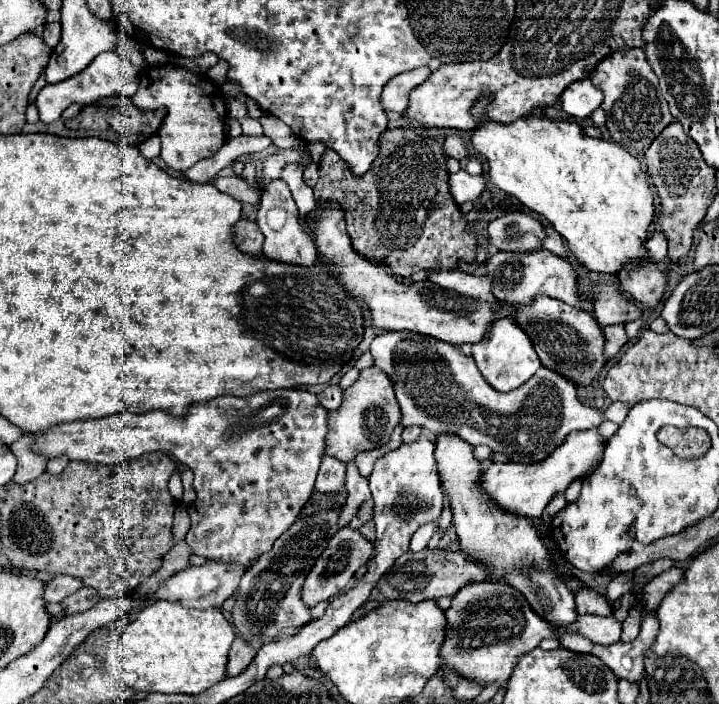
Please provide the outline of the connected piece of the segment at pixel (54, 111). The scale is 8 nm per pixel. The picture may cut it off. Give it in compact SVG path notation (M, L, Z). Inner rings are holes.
M105 51L103 55L99 55L99 59L95 59L85 71L81 71L79 75L67 79L67 81L61 81L61 83L55 83L55 85L45 85L39 95L37 95L37 111L39 111L39 119L43 123L53 123L61 117L61 113L73 105L73 103L79 103L79 105L91 105L103 97L111 97L113 95L133 95L137 91L137 83L139 83L139 71L123 61L115 51Z

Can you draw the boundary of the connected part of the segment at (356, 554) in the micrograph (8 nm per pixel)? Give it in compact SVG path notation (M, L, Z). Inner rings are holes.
M349 527L339 529L333 537L331 543L327 543L327 549L323 551L323 555L319 555L317 563L311 567L311 571L307 573L307 579L303 583L303 591L301 591L301 599L305 607L315 607L319 601L327 601L339 593L343 593L347 589L347 585L351 583L355 571L365 565L369 561L369 557L373 555L373 543L369 543L367 539L363 539L359 535L359 531L353 531Z

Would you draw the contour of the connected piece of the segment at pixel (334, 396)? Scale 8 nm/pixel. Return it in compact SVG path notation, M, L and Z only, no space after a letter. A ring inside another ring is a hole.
M327 385L327 387L317 395L319 405L325 407L327 411L331 411L335 405L341 405L341 397L343 397L343 393L341 393L341 389L339 389L337 385Z

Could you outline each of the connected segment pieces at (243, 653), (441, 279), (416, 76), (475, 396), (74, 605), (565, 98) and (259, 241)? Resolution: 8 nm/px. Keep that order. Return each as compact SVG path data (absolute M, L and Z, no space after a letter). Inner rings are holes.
M237 637L233 647L231 647L231 651L229 651L229 665L227 665L229 669L227 669L227 675L233 677L233 675L243 673L245 667L253 661L255 653L257 653L257 649L251 643L247 643L245 639Z
M431 271L427 273L427 279L433 281L435 285L447 287L447 289L455 289L457 293L469 295L477 301L485 301L485 303L495 303L497 299L491 295L491 281L481 275L481 277L473 277L461 271Z
M419 67L419 69L405 71L405 73L393 77L385 85L385 89L381 93L383 107L387 111L399 111L399 113L403 113L407 109L407 99L409 99L411 89L415 89L417 85L421 85L429 75L431 75L429 67Z
M411 331L381 333L371 343L371 355L395 385L403 425L421 425L437 435L455 433L471 445L487 441L493 451L507 453L519 463L543 461L573 431L591 429L607 420L621 425L630 410L623 403L612 403L605 411L585 407L577 399L577 387L561 383L561 375L545 367L521 387L499 393L485 383L475 361L455 345Z
M83 587L77 593L73 593L71 597L67 597L63 601L63 607L65 607L67 615L73 615L73 613L81 613L81 611L91 609L97 601L99 601L97 591L95 589L89 589L89 587Z
M589 79L571 83L561 95L563 109L573 117L589 117L601 103L603 93Z
M241 219L235 225L235 243L241 251L251 253L251 255L261 255L263 247L263 233L259 231L259 225L249 219Z

